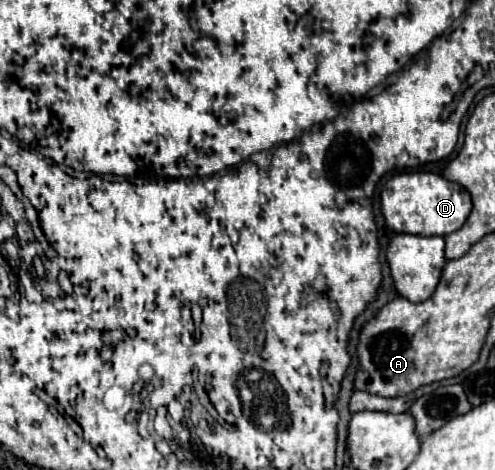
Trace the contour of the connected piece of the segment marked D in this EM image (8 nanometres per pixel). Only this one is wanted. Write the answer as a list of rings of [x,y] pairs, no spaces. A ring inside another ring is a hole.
[[[398,173],[392,175],[380,193],[382,199],[382,215],[386,227],[394,233],[412,233],[412,235],[440,235],[446,237],[448,233],[462,227],[466,217],[472,211],[472,199],[468,191],[444,179],[436,173]]]

